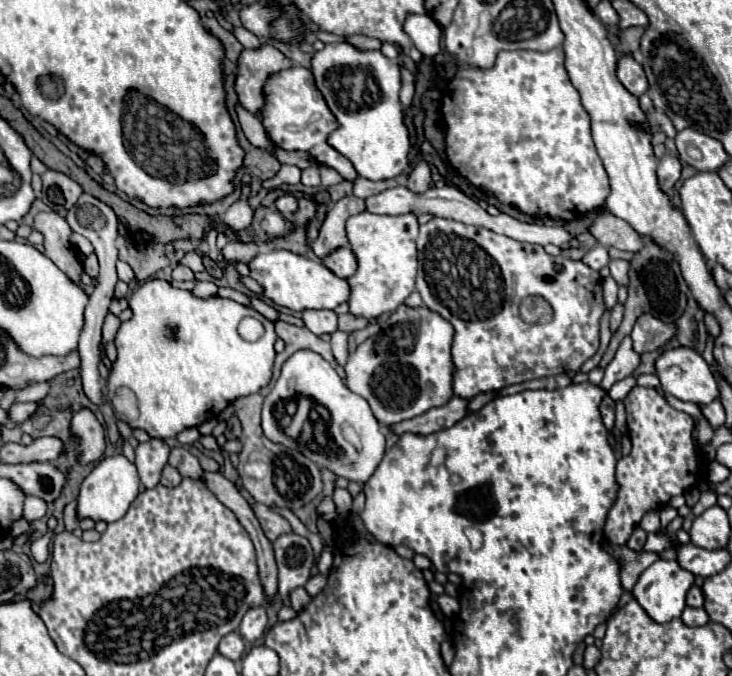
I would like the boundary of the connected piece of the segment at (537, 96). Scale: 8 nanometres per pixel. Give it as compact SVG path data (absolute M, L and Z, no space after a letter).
M552 48L548 52L534 52L534 50L504 50L498 54L496 64L492 68L462 68L454 74L454 78L450 80L446 94L442 98L442 116L444 116L444 124L446 124L446 134L444 134L444 144L446 144L446 156L448 162L466 178L470 180L474 186L488 190L490 194L494 194L500 202L516 206L518 210L522 210L524 214L530 214L534 218L542 218L542 216L560 216L564 220L574 220L594 208L604 206L606 196L610 194L610 180L608 174L604 170L604 164L596 152L592 134L590 134L590 116L586 114L580 98L578 98L578 90L574 90L566 68L564 68L564 52L562 48Z

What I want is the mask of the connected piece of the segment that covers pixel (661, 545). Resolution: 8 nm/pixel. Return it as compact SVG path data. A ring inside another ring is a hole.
M648 534L646 538L646 544L644 544L644 550L646 552L662 552L666 546L670 544L676 544L678 546L678 540L674 534L668 534L668 536L658 536L658 534Z

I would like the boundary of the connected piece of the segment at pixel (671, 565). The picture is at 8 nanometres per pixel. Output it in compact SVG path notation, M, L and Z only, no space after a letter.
M656 560L650 568L646 568L640 574L632 590L632 596L642 606L642 610L648 614L648 618L652 618L658 624L664 624L674 618L680 618L682 610L686 608L684 604L686 592L690 590L692 584L694 584L694 576L688 570L682 570L676 560Z

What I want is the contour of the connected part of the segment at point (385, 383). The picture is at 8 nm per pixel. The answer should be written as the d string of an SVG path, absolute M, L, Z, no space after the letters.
M400 304L386 320L378 336L364 340L350 354L346 386L368 400L380 426L390 426L424 414L434 406L444 406L452 398L452 344L454 328L438 312L426 306L410 308Z

